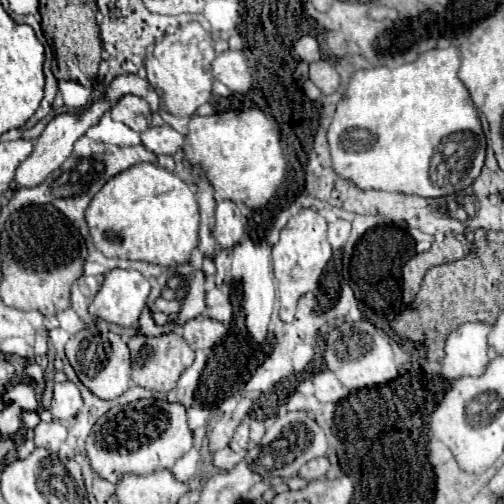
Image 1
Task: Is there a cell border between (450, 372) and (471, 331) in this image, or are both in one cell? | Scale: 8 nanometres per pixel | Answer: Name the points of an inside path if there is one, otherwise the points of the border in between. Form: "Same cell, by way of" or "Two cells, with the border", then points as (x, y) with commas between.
Same cell, by way of (455, 352)

